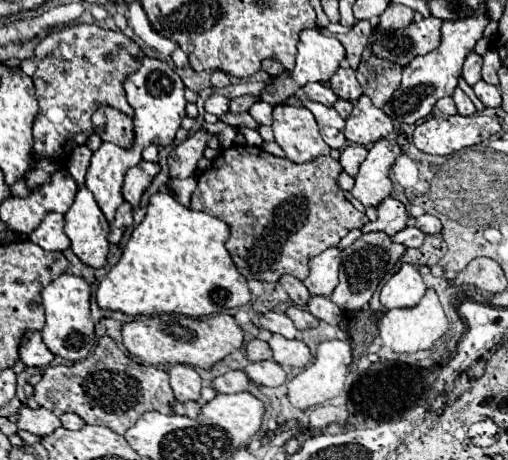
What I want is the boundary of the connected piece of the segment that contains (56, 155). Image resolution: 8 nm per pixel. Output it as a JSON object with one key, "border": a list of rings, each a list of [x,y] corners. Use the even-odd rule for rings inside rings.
{"border":[[[68,25],[64,29],[50,31],[36,47],[36,73],[34,73],[34,85],[36,85],[36,97],[40,103],[40,111],[34,121],[34,159],[36,165],[26,173],[26,187],[36,189],[50,181],[50,177],[64,169],[70,153],[74,147],[84,145],[88,137],[94,133],[92,127],[92,113],[104,105],[114,107],[128,117],[132,117],[132,107],[128,105],[124,97],[124,79],[134,73],[140,67],[140,47],[136,41],[126,37],[122,31],[110,31],[102,29],[98,25]]]}

